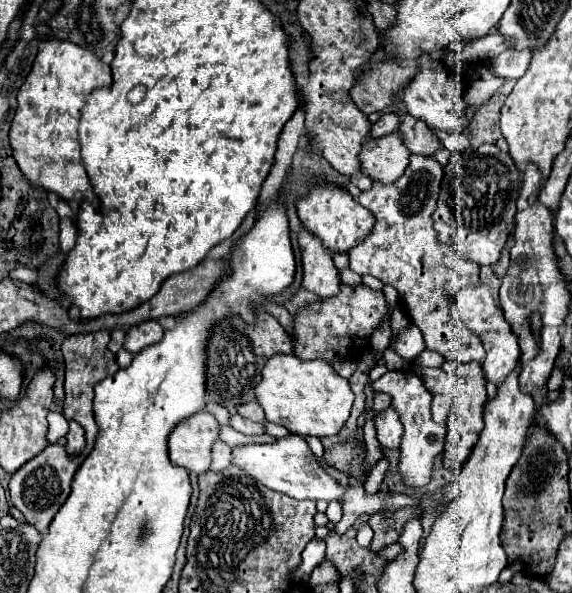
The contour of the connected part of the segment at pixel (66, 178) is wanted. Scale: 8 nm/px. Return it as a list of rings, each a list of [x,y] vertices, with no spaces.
[[[45,40],[39,44],[39,54],[33,68],[19,88],[17,112],[11,122],[9,142],[13,158],[23,170],[25,178],[47,192],[55,192],[67,202],[93,200],[89,176],[83,166],[77,126],[85,96],[101,86],[111,84],[111,68],[103,64],[91,50],[85,50],[67,40]]]

